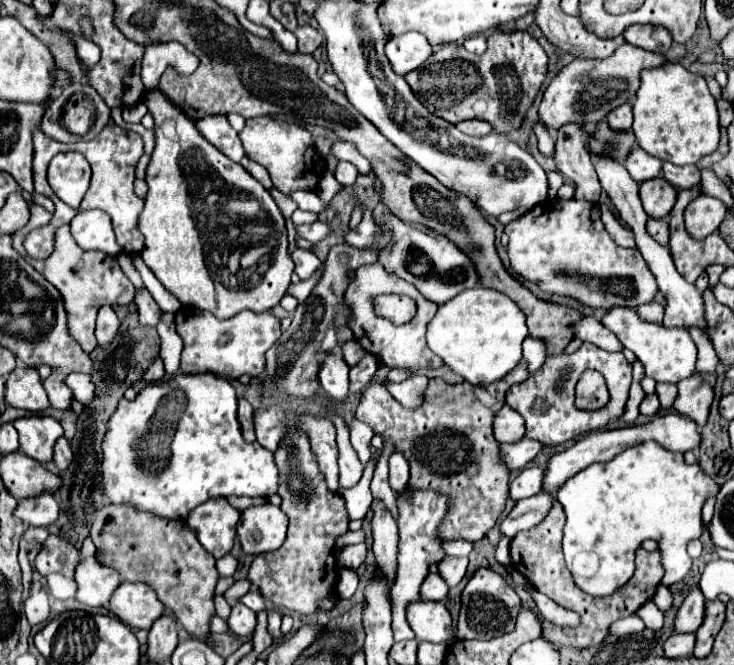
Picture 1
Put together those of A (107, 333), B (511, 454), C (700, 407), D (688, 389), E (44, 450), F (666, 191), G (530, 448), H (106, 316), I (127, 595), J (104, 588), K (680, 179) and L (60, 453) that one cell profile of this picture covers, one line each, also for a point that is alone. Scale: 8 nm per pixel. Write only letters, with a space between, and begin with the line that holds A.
A H
B G
C D
E
F
I
J
K
L

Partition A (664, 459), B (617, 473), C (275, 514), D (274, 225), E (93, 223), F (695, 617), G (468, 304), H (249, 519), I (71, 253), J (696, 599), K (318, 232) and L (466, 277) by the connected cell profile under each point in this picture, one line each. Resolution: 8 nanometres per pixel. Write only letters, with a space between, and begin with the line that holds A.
A B
C H
D
E
F J
G
I
K
L

